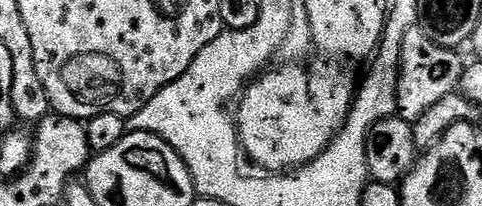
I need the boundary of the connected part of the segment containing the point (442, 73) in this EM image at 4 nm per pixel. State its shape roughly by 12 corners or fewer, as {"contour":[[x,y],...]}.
{"contour":[[404,35],[397,116],[416,122],[462,84],[461,52]]}

